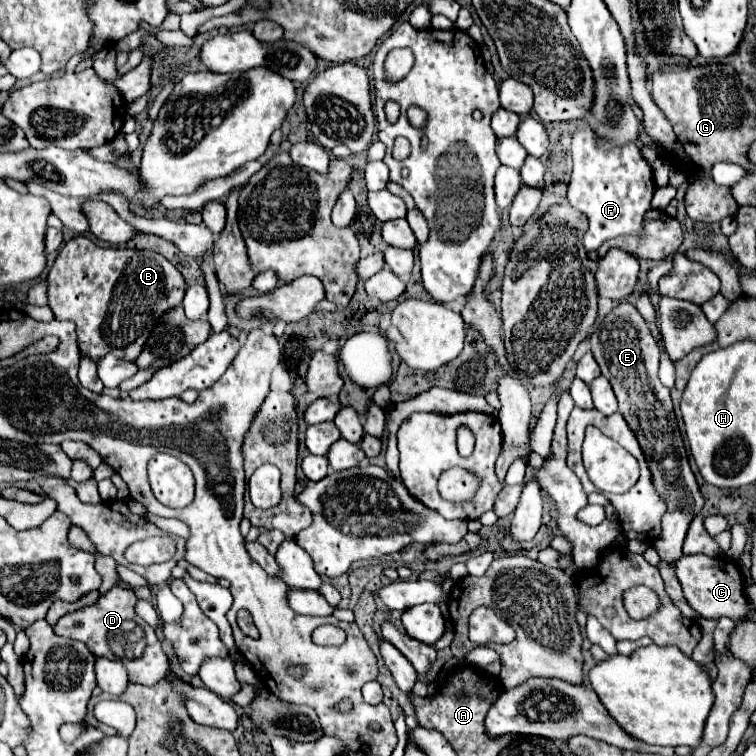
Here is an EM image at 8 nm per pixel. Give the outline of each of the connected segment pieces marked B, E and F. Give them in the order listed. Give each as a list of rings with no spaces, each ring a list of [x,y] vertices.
[[[76,236],[72,238],[70,242],[64,244],[64,248],[60,250],[50,274],[48,274],[48,306],[52,308],[54,316],[56,318],[64,318],[64,320],[72,320],[76,322],[76,340],[78,340],[78,346],[80,346],[80,352],[86,354],[90,360],[100,360],[104,358],[106,354],[114,354],[118,358],[124,358],[124,360],[136,360],[136,356],[142,352],[152,328],[156,326],[156,320],[160,320],[160,316],[164,316],[164,312],[168,312],[168,308],[176,308],[182,304],[182,298],[184,298],[184,292],[186,292],[186,282],[182,278],[182,274],[174,268],[174,264],[170,264],[162,254],[156,254],[156,252],[150,252],[150,250],[120,250],[120,248],[100,248],[96,246],[94,242],[90,242],[88,238],[84,236]]]
[[[620,302],[620,306],[604,318],[598,330],[590,336],[590,346],[602,370],[602,376],[606,376],[612,384],[612,390],[618,398],[618,410],[636,434],[636,440],[648,460],[652,484],[656,484],[656,492],[660,492],[660,498],[666,502],[666,514],[662,516],[662,532],[652,542],[652,546],[662,560],[674,564],[682,556],[682,542],[686,538],[688,524],[702,510],[704,498],[688,464],[688,454],[674,416],[670,390],[658,378],[660,350],[648,324],[640,316],[640,312],[628,302]]]
[[[578,128],[572,134],[572,158],[574,170],[568,184],[568,200],[590,222],[590,228],[582,240],[586,252],[596,252],[602,242],[616,236],[642,236],[642,220],[650,210],[656,184],[652,168],[642,158],[640,148],[636,144],[624,144],[620,148],[598,148],[598,140],[592,128]]]

